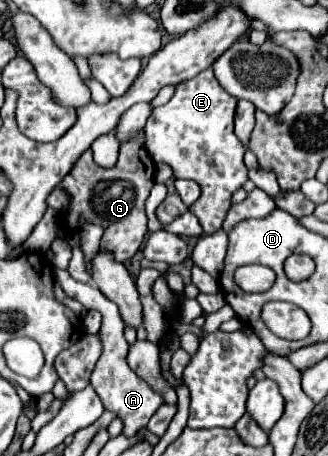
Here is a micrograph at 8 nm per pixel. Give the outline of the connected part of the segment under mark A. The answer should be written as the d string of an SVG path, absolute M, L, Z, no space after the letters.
M53 268L53 274L55 274L55 280L61 284L61 288L71 296L75 298L77 302L81 302L87 310L97 310L101 312L103 316L103 324L101 324L101 342L103 342L103 354L91 374L91 386L95 388L97 396L101 398L105 410L111 410L113 414L117 414L125 428L123 428L123 434L125 436L135 436L141 428L147 426L149 418L157 412L159 406L165 404L165 400L161 398L161 394L157 394L141 376L137 376L127 360L125 360L125 354L127 354L127 342L125 342L125 336L123 336L123 328L121 328L121 316L119 316L119 310L117 310L117 304L111 302L109 298L105 298L97 286L93 284L81 284L81 282L75 282L67 270L61 270L61 268Z

